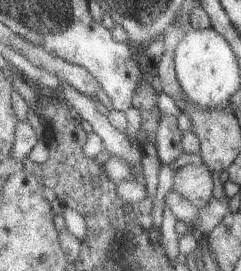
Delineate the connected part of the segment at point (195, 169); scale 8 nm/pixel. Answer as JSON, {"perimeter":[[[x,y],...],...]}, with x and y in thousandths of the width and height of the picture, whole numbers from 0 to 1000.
{"perimeter":[[[826,598],[747,616],[722,649],[714,701],[763,723],[809,764],[846,768],[888,723],[880,627]]]}

